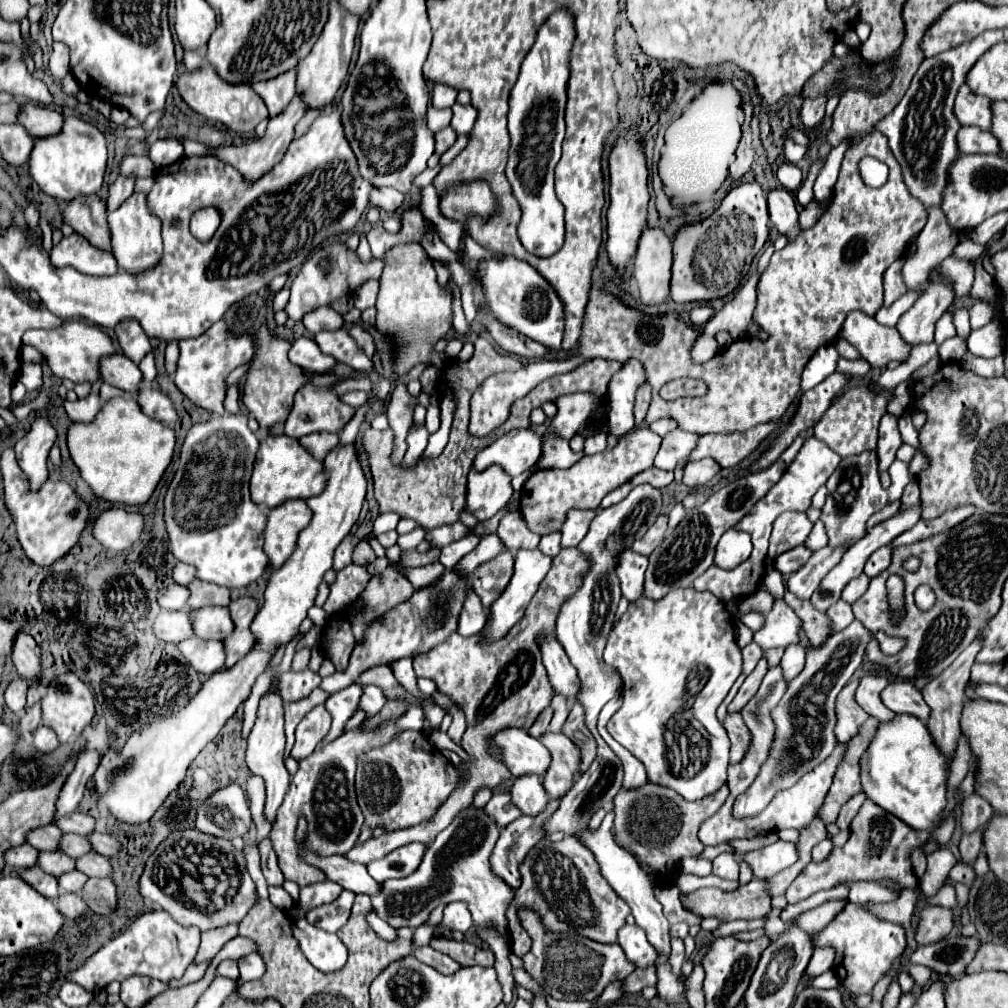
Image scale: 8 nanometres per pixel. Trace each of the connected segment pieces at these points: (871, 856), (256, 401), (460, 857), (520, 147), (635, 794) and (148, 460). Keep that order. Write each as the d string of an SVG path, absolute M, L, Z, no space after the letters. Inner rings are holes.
M870 799L864 801L860 811L850 823L850 839L840 849L834 849L832 855L824 863L810 863L806 869L792 881L786 899L789 904L797 903L813 895L820 889L832 889L840 881L892 881L892 891L900 893L902 889L918 889L918 877L912 871L910 851L928 841L928 831L914 831L904 825L892 813L880 809Z
M260 325L258 331L254 331L252 327L242 327L242 329L250 335L256 335L256 341L258 341L258 351L256 351L256 355L250 363L248 379L246 379L246 385L244 385L244 405L254 415L260 429L264 429L264 431L270 431L278 423L286 421L286 417L288 417L288 413L292 411L292 405L294 405L294 395L304 383L334 387L336 381L344 379L344 377L334 377L334 375L318 375L318 377L308 379L308 377L302 375L300 367L296 367L288 361L286 355L288 355L290 343L286 343L284 339L274 337L264 325Z
M474 805L462 809L452 823L440 831L434 843L428 847L420 867L404 877L404 879L390 879L384 883L380 895L372 897L372 907L380 919L384 919L390 927L418 927L422 925L430 911L436 905L448 905L452 901L466 901L470 905L470 913L476 925L492 923L498 929L506 929L504 907L512 901L512 889L504 885L490 869L490 853L496 845L496 837L500 835L500 827L496 821L484 811L476 809Z
M558 9L540 25L536 41L522 61L518 81L508 99L508 133L512 145L506 175L522 207L518 237L526 251L538 257L554 255L564 243L564 207L556 201L554 167L560 159L566 129L566 87L570 79L570 51L576 37L572 19L574 15L568 9Z
M724 783L712 797L704 797L700 801L684 801L672 789L664 789L660 785L644 785L640 789L622 789L614 797L614 833L618 843L624 849L634 851L642 861L650 863L664 883L670 881L670 875L676 873L678 863L686 855L702 853L704 845L698 839L698 827L704 819L712 817L728 797L728 785Z
M134 397L110 399L102 405L100 413L96 415L92 423L88 425L72 423L68 429L68 449L74 463L80 469L82 479L92 487L96 497L106 499L110 503L120 503L120 505L144 505L152 497L156 485L160 483L166 467L172 461L174 445L176 445L174 431L164 427L160 421L144 415Z

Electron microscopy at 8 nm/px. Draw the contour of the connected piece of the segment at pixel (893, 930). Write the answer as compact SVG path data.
M848 903L820 933L812 935L814 947L834 947L836 951L836 973L840 983L850 993L872 993L874 985L890 971L896 957L906 949L904 929L896 923L884 921L858 907Z

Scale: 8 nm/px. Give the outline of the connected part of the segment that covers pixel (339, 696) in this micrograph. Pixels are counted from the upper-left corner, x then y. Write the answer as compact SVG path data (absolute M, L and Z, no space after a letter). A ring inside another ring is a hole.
M350 685L348 689L342 689L342 691L336 691L332 693L326 701L324 701L324 707L328 709L328 713L332 715L332 729L328 731L328 735L324 737L322 745L334 741L342 729L344 729L344 723L350 719L350 715L358 709L358 699L362 695L362 685Z

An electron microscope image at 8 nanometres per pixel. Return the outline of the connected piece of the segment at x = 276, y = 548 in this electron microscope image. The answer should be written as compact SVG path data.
M286 501L280 509L268 511L268 529L264 551L270 559L270 567L280 569L296 549L298 533L310 523L312 511L306 501Z

